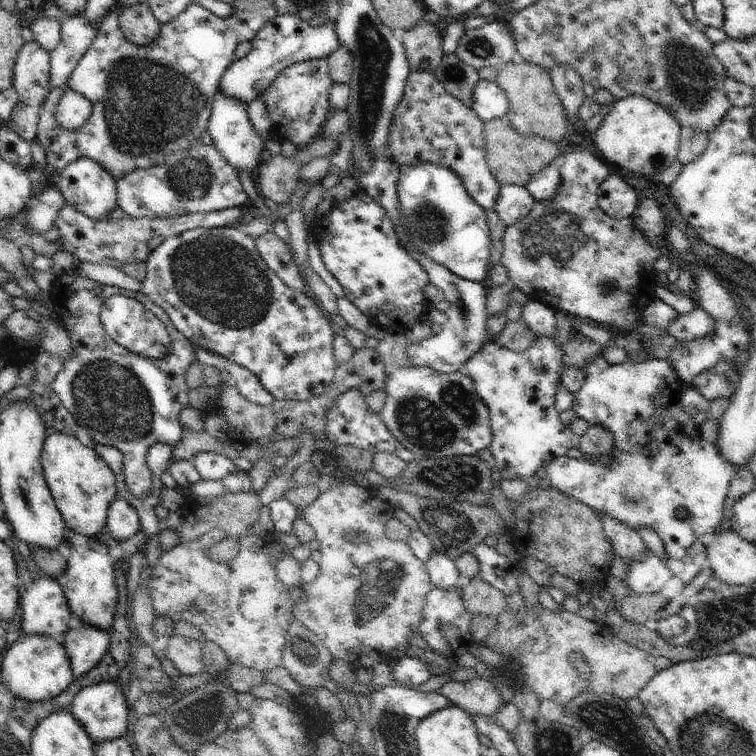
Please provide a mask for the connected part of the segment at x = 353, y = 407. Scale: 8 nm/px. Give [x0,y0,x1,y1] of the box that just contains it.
[324,389,416,464]

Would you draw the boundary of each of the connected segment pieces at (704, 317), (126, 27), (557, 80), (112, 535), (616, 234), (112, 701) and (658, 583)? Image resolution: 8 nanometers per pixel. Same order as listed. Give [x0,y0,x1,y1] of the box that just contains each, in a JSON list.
[[667,307,716,341],[119,1,162,46],[549,65,586,130],[104,495,141,543],[500,150,661,333],[69,682,128,752],[625,549,674,594]]

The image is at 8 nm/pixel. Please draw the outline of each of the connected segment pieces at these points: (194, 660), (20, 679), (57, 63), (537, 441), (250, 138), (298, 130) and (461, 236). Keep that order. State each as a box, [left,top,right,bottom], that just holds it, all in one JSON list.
[[165,634,207,677],[1,634,73,702],[50,15,100,91],[459,336,580,481],[207,91,266,174],[260,58,333,148],[396,161,490,282]]

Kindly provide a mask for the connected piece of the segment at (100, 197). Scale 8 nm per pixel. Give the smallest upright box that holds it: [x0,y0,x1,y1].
[58,158,117,218]

